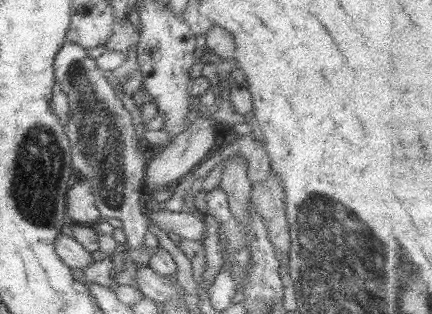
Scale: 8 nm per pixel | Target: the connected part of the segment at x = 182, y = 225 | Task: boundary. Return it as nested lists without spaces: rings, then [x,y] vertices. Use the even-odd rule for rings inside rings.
[[[172,211],[148,212],[153,224],[156,224],[162,232],[174,233],[180,240],[192,240],[200,243],[206,234],[206,225],[201,217],[194,217],[190,212],[172,213]]]

